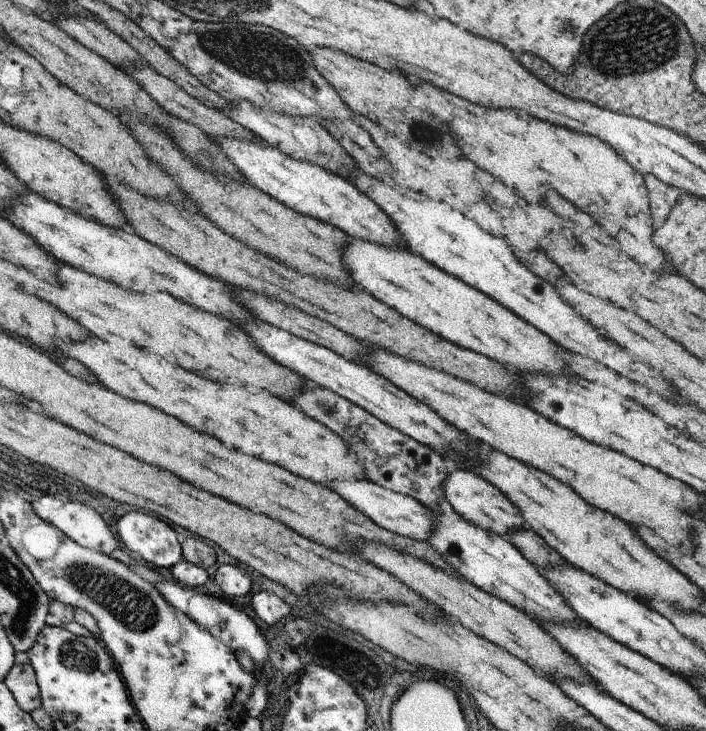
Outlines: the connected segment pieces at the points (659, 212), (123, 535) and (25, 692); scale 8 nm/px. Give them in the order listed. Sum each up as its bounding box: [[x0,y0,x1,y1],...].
[[643,174,683,228],[118,512,182,567],[4,652,41,713]]

